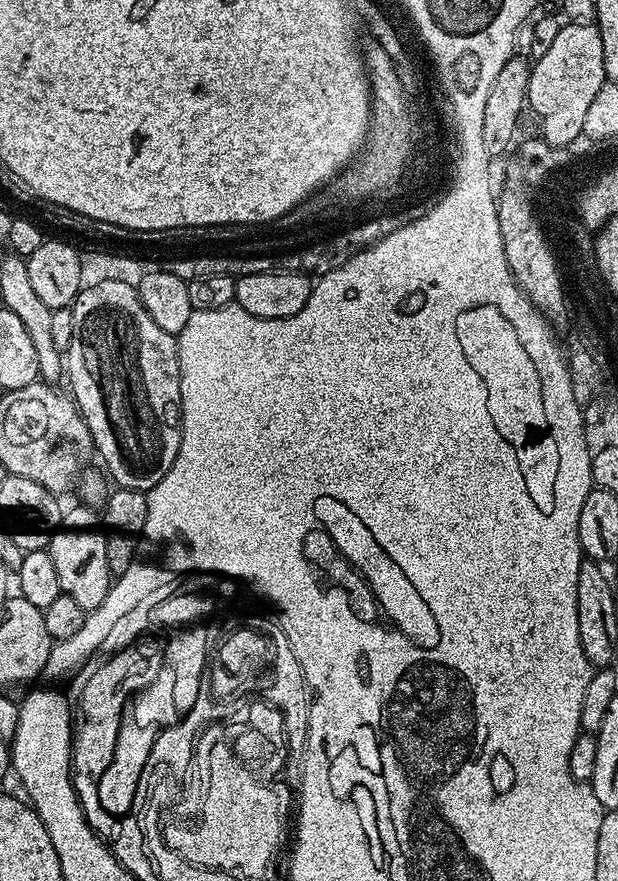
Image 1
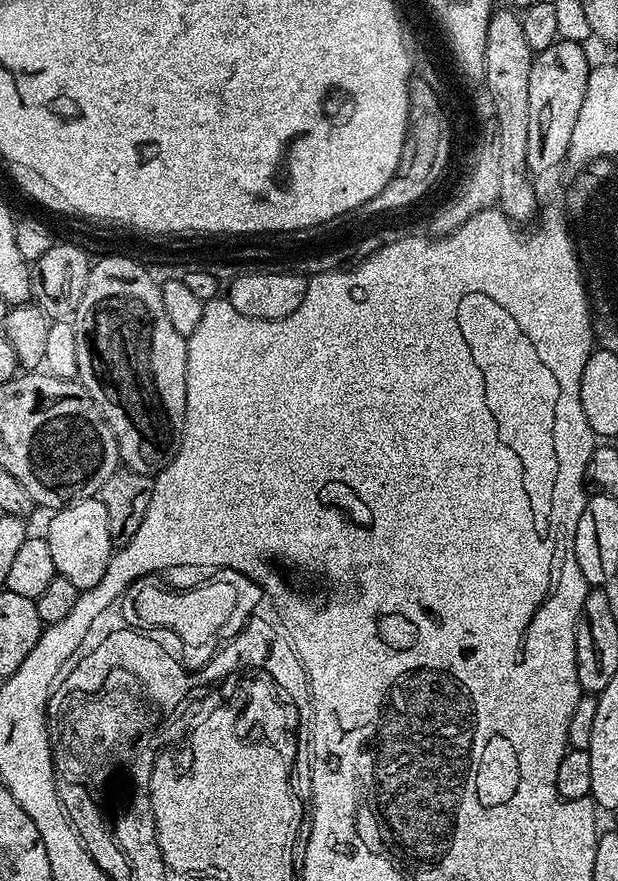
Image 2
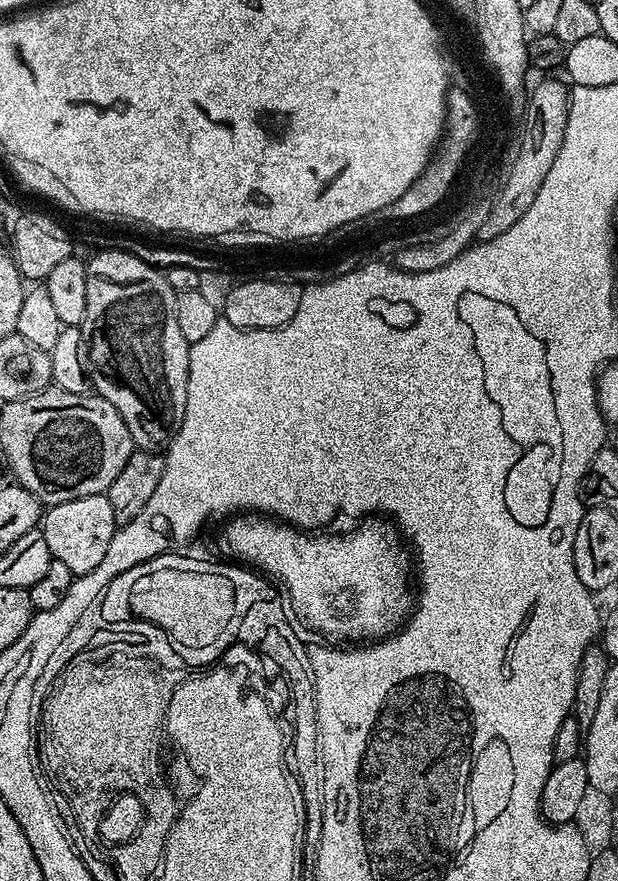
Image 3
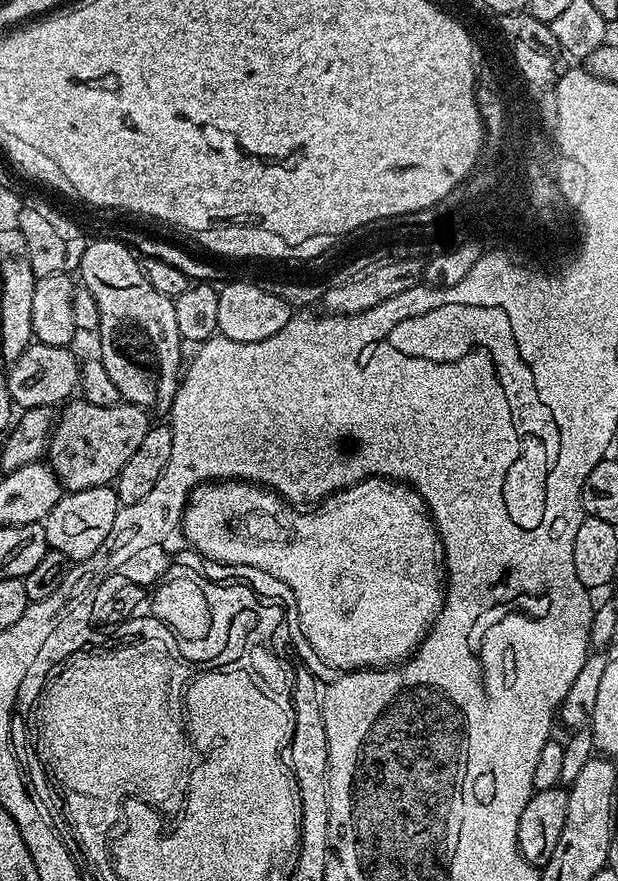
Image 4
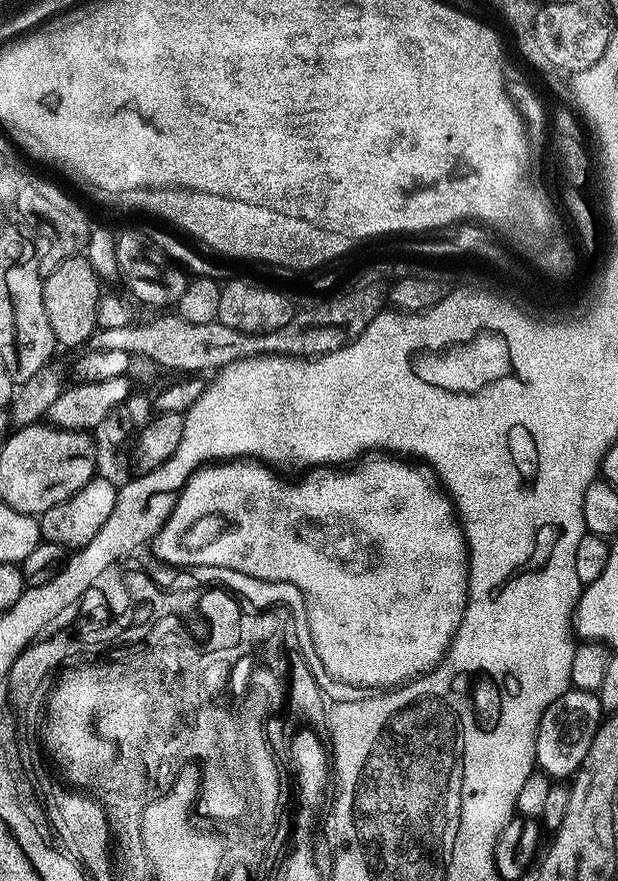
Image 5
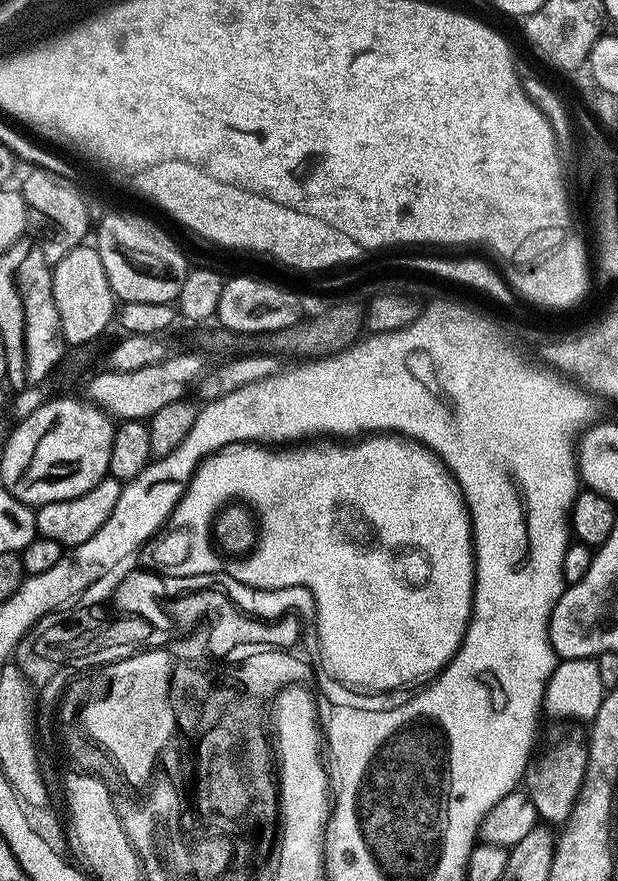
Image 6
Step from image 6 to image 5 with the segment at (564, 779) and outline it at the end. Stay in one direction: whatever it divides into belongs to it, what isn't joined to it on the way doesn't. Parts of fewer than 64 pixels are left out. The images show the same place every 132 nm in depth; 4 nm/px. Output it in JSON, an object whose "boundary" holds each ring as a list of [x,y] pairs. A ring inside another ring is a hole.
{"boundary":[[[569,687],[546,710],[536,735],[536,764],[550,778],[568,778],[580,768],[590,744],[600,728],[602,709],[597,693]]]}

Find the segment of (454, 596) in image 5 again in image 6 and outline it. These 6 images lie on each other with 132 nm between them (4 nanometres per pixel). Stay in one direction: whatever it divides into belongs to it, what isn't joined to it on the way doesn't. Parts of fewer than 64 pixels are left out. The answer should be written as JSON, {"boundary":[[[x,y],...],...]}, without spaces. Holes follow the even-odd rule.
{"boundary":[[[372,434],[367,438],[361,439],[359,442],[348,442],[343,448],[343,443],[328,442],[325,448],[304,448],[308,446],[300,446],[297,452],[284,452],[288,450],[273,450],[268,446],[261,446],[256,442],[245,442],[243,444],[234,444],[227,448],[220,449],[219,452],[213,452],[212,455],[205,458],[205,460],[196,468],[196,473],[192,475],[192,481],[188,483],[188,489],[184,492],[183,498],[176,503],[176,509],[168,516],[168,521],[164,523],[164,527],[152,537],[151,540],[145,542],[143,548],[138,553],[138,561],[140,560],[139,567],[142,570],[142,578],[148,580],[151,591],[156,595],[174,594],[202,594],[204,588],[204,570],[210,570],[216,566],[216,558],[210,552],[210,544],[206,544],[206,534],[208,534],[208,526],[210,526],[210,518],[214,514],[214,508],[218,508],[220,502],[224,502],[230,496],[240,496],[240,564],[232,564],[232,574],[234,574],[234,588],[226,590],[226,596],[230,594],[238,594],[240,586],[254,590],[254,596],[262,596],[262,592],[266,594],[266,590],[275,588],[277,590],[290,590],[290,588],[302,588],[302,590],[310,590],[310,594],[314,598],[315,606],[320,608],[340,608],[340,604],[348,604],[348,616],[336,616],[336,612],[319,612],[320,613],[320,637],[321,644],[324,644],[323,656],[324,665],[327,665],[328,672],[332,676],[337,676],[339,680],[347,680],[348,683],[361,684],[364,688],[388,688],[392,685],[402,684],[406,680],[412,680],[412,677],[424,675],[426,672],[431,672],[432,669],[440,667],[440,664],[450,663],[454,658],[454,654],[460,649],[460,644],[464,641],[464,635],[468,629],[468,622],[472,619],[472,596],[476,593],[476,558],[474,555],[474,545],[472,542],[472,518],[468,514],[468,507],[464,501],[464,495],[460,489],[460,483],[454,478],[451,470],[441,462],[440,457],[435,452],[430,451],[424,444],[419,444],[417,440],[410,440],[407,436],[399,434]]]}

